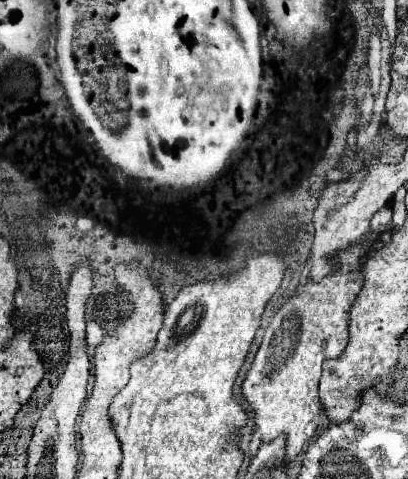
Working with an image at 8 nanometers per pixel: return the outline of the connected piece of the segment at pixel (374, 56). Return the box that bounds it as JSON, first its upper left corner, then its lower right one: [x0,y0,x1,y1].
[368,33,381,94]

